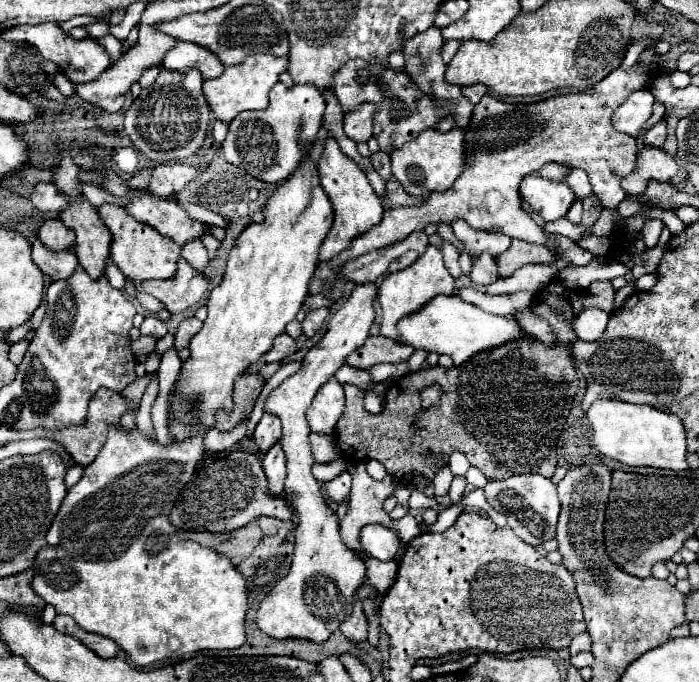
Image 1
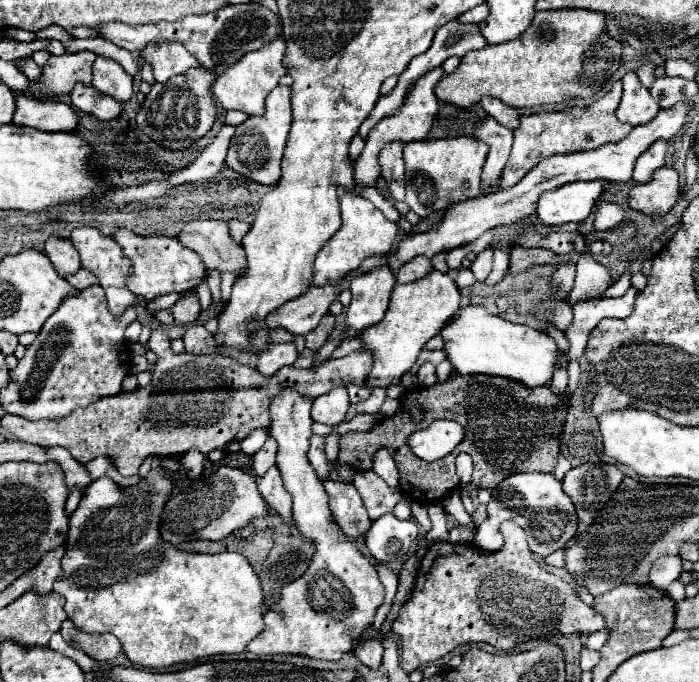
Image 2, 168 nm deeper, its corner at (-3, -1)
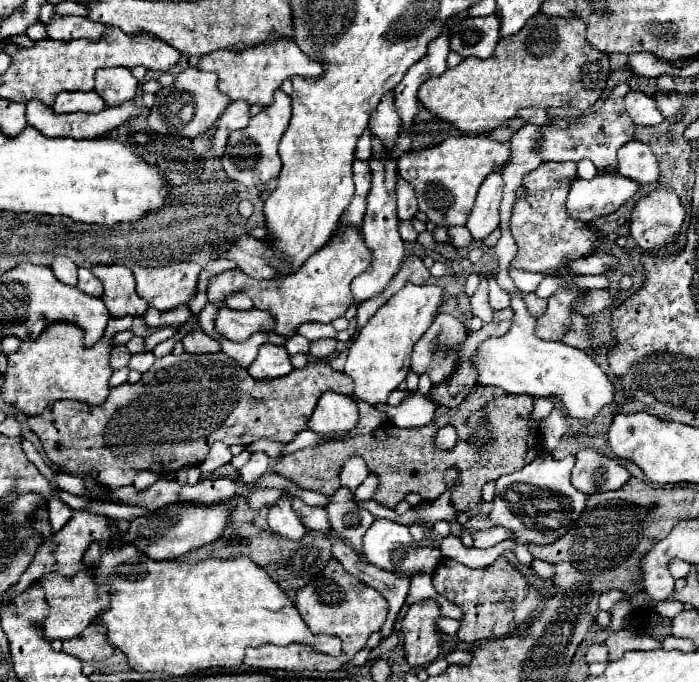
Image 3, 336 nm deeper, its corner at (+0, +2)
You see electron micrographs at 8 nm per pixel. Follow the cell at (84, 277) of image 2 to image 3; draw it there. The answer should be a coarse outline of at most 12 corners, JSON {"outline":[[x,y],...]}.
{"outline":[[86,268],[78,270],[78,290],[100,298],[102,284]]}

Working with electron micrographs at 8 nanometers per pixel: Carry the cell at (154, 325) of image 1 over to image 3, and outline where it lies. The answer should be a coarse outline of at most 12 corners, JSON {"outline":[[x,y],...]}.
{"outline":[[224,352],[168,354],[104,404],[28,426],[58,470],[116,490],[198,466],[218,440],[288,444],[326,362],[238,378]]}

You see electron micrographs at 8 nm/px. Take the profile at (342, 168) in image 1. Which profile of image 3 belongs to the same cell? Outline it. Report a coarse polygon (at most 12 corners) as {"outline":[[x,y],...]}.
{"outline":[[342,228],[298,272],[254,280],[226,270],[208,302],[246,292],[292,338],[300,324],[346,314],[350,282],[372,262]]}

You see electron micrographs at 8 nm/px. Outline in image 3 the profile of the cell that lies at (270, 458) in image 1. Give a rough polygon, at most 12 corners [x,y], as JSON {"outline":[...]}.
{"outline":[[288,498],[270,508],[268,526],[290,540],[300,540],[306,528]]}

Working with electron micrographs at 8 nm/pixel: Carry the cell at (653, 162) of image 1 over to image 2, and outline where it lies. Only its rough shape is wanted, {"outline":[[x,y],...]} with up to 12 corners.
{"outline":[[673,167],[633,185],[629,207],[663,217],[679,197]]}

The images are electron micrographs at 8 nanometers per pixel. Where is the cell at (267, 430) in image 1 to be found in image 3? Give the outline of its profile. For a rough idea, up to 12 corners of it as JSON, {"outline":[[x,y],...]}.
{"outline":[[260,452],[240,468],[240,480],[250,484],[270,466],[270,458]]}

